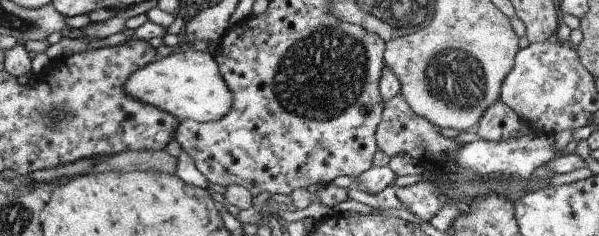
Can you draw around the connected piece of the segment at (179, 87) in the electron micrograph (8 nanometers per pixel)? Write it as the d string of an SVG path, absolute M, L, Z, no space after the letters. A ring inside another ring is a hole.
M184 49L167 57L154 59L142 69L133 71L124 81L124 93L140 103L148 103L164 110L176 119L200 123L218 121L228 115L228 109L232 107L232 91L228 91L215 57L196 49Z

